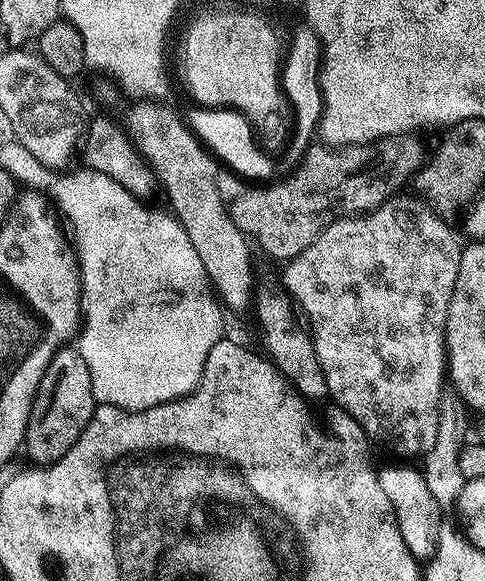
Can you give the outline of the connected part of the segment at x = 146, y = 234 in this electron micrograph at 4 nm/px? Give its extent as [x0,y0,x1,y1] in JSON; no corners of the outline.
[45,166,225,412]

